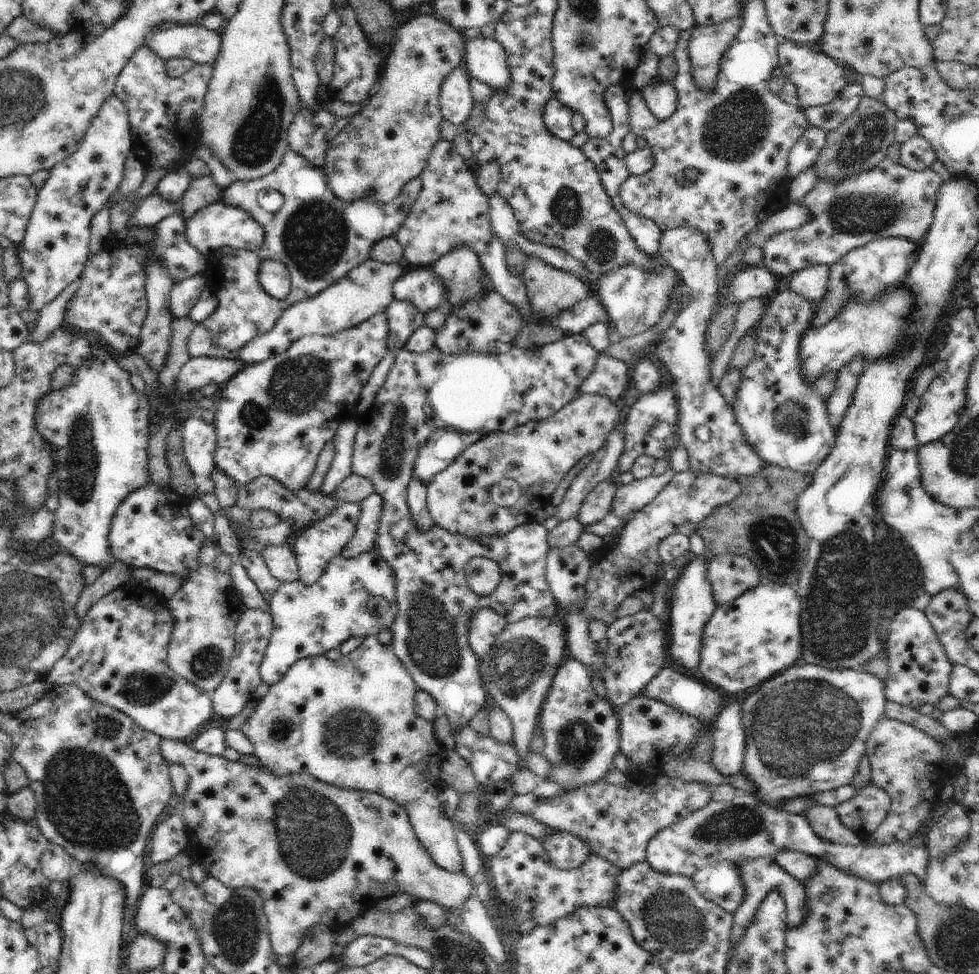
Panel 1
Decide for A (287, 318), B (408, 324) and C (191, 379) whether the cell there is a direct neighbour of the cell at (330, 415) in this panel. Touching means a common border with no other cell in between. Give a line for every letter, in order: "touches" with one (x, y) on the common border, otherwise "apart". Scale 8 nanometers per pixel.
A: touches (314, 334)
B: touches (387, 329)
C: touches (233, 375)

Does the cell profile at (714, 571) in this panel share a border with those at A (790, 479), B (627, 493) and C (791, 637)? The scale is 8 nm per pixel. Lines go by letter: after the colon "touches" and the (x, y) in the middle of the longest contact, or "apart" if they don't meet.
A: touches (741, 555)
B: apart
C: touches (739, 596)

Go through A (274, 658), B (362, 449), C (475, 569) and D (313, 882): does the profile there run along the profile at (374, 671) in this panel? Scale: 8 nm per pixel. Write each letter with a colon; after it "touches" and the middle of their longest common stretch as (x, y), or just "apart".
A: touches (295, 663)
B: touches (404, 667)
C: apart
D: touches (371, 792)

